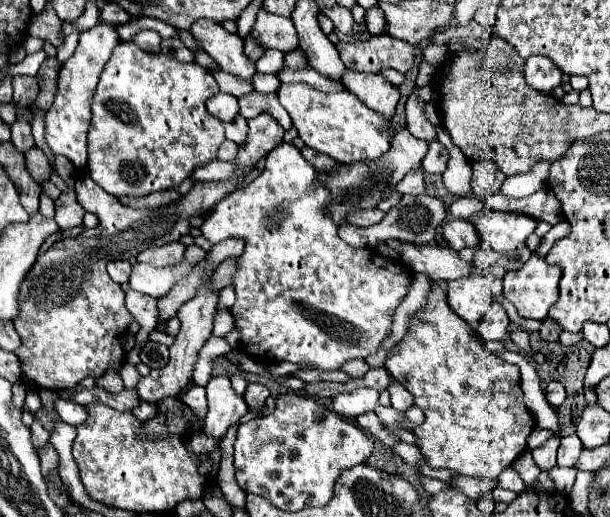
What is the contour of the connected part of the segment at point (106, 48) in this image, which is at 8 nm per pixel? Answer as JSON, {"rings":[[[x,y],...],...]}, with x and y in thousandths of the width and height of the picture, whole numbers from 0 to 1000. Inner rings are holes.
{"rings":[[[159,44],[152,56],[133,64],[120,110],[113,110],[97,137],[90,195],[80,207],[74,230],[74,273],[87,292],[87,300],[110,304],[126,327],[143,323],[143,250],[149,234],[149,188],[156,180],[162,145],[172,122],[179,118],[189,87],[192,87],[192,56],[185,48]]]}

